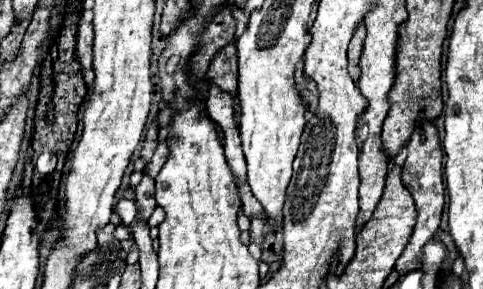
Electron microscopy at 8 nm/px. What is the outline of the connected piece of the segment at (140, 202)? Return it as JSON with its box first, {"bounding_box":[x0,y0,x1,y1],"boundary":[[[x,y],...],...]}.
{"bounding_box":[135,168,157,222],"boundary":[[[147,168],[143,170],[143,178],[139,182],[139,186],[135,188],[135,196],[137,196],[137,210],[139,210],[139,218],[143,222],[149,220],[151,212],[155,210],[157,202],[155,202],[155,180],[147,174]]]}

